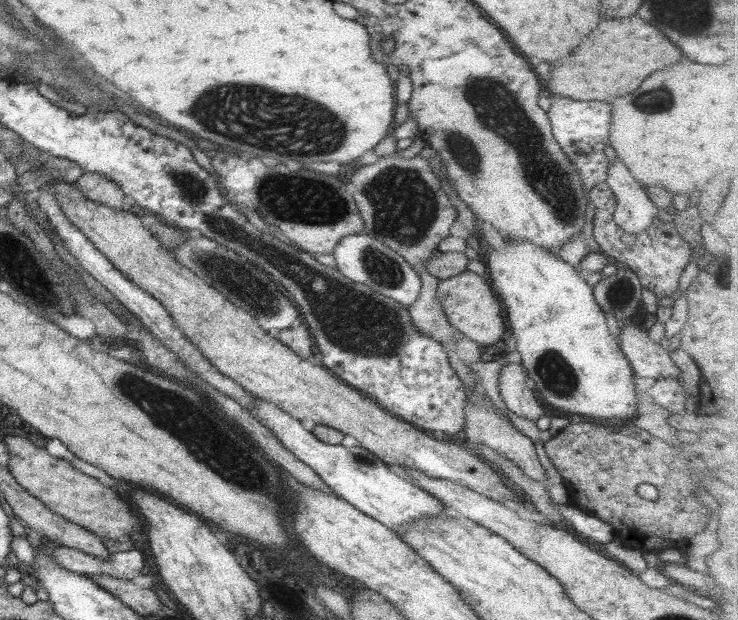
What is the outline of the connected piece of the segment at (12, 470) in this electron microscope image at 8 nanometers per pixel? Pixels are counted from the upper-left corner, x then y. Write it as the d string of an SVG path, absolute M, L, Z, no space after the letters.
M6 435L2 442L7 449L6 469L9 474L25 492L39 500L51 512L91 531L99 538L116 540L117 537L129 537L139 532L137 515L131 514L129 505L119 499L113 488L103 486L98 480L77 472L64 460L49 456L44 448L34 446L24 437Z

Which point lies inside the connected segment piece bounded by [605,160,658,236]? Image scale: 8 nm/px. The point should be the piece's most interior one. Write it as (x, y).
(633, 213)

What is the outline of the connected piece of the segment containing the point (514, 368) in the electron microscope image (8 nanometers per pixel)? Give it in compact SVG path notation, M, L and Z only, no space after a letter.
M520 363L503 366L498 376L500 397L509 412L535 423L544 415L543 407L540 406L535 391L524 386L525 378Z

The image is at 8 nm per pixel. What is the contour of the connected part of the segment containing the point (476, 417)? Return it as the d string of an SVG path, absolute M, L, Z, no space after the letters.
M467 402L464 406L464 420L465 427L461 432L461 436L466 439L471 449L478 446L485 446L489 454L491 452L502 454L507 460L513 462L519 470L522 470L525 476L547 486L545 469L543 469L539 461L537 461L534 444L527 437L521 435L510 422L508 423L505 419L501 419L495 409Z

